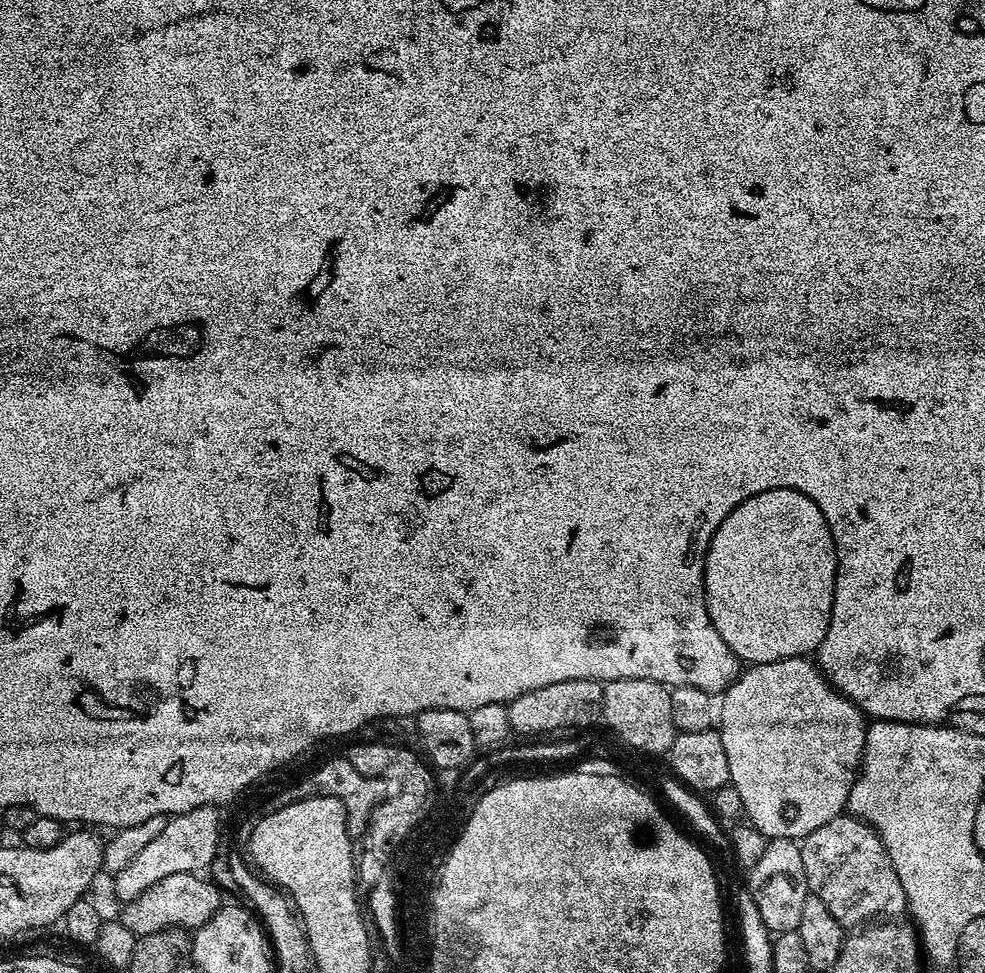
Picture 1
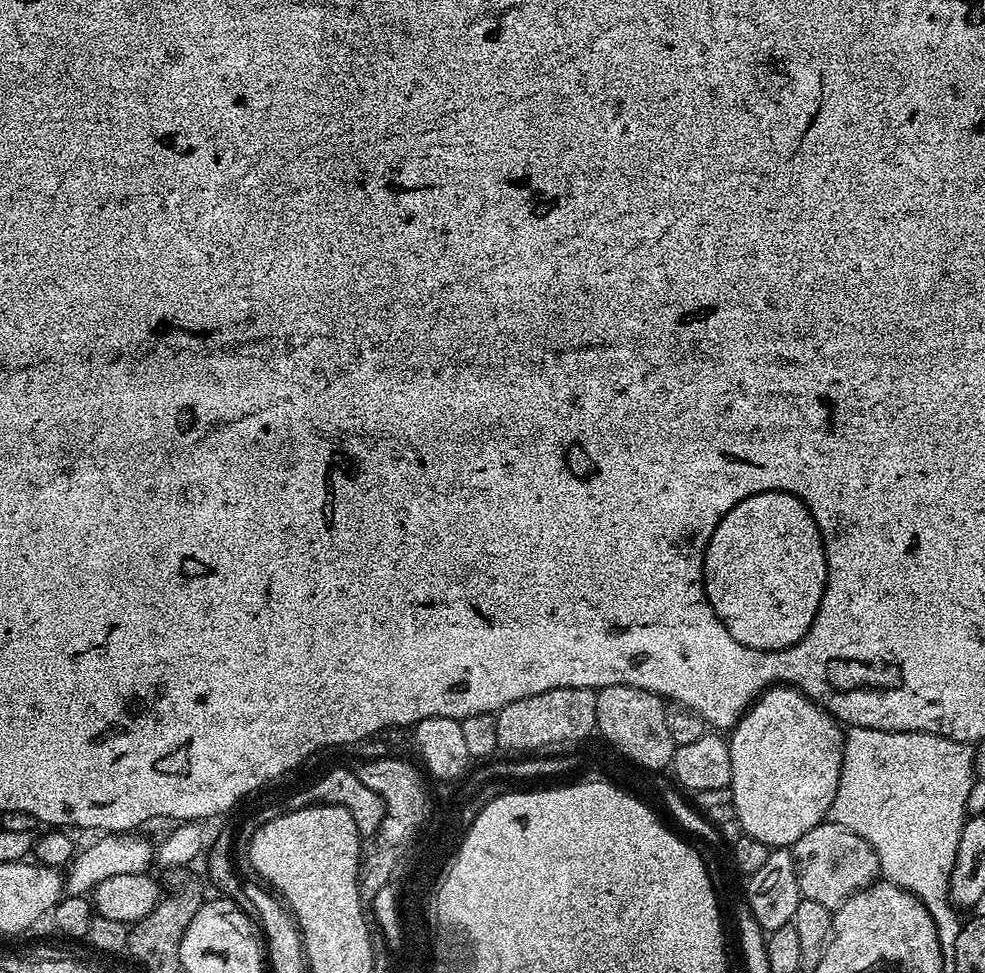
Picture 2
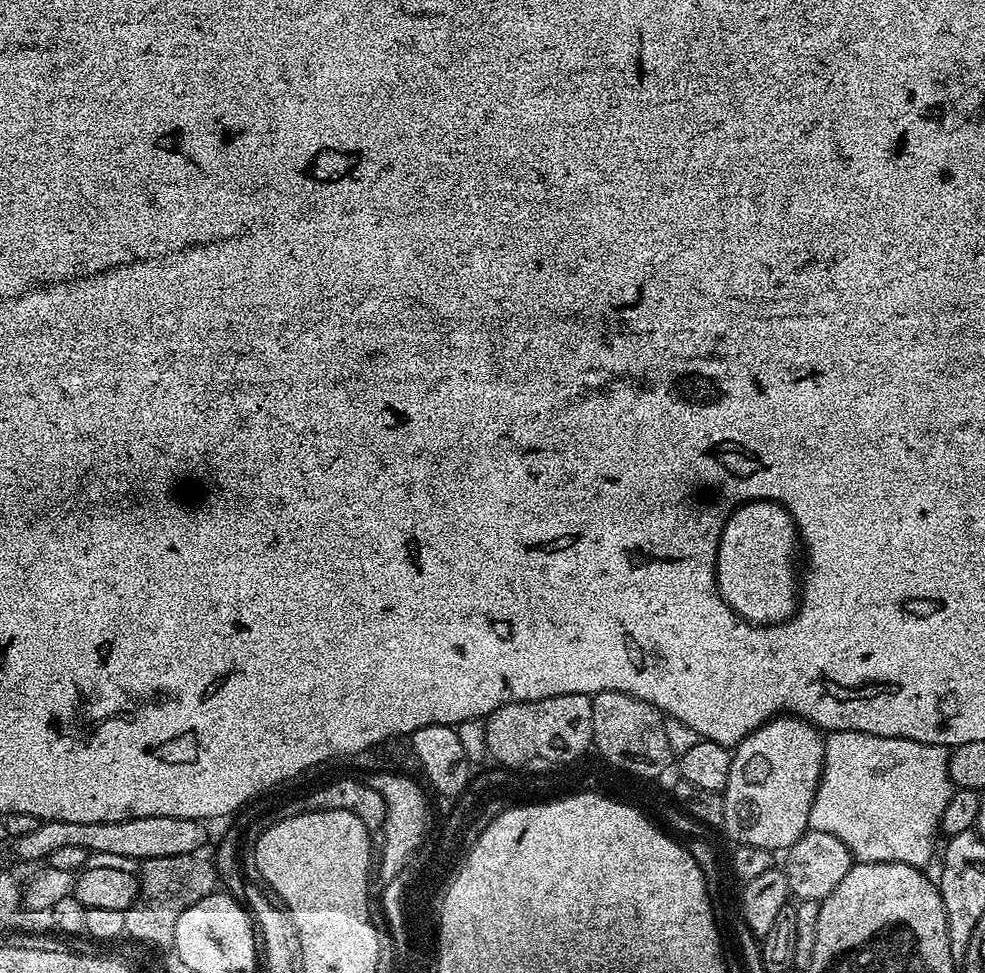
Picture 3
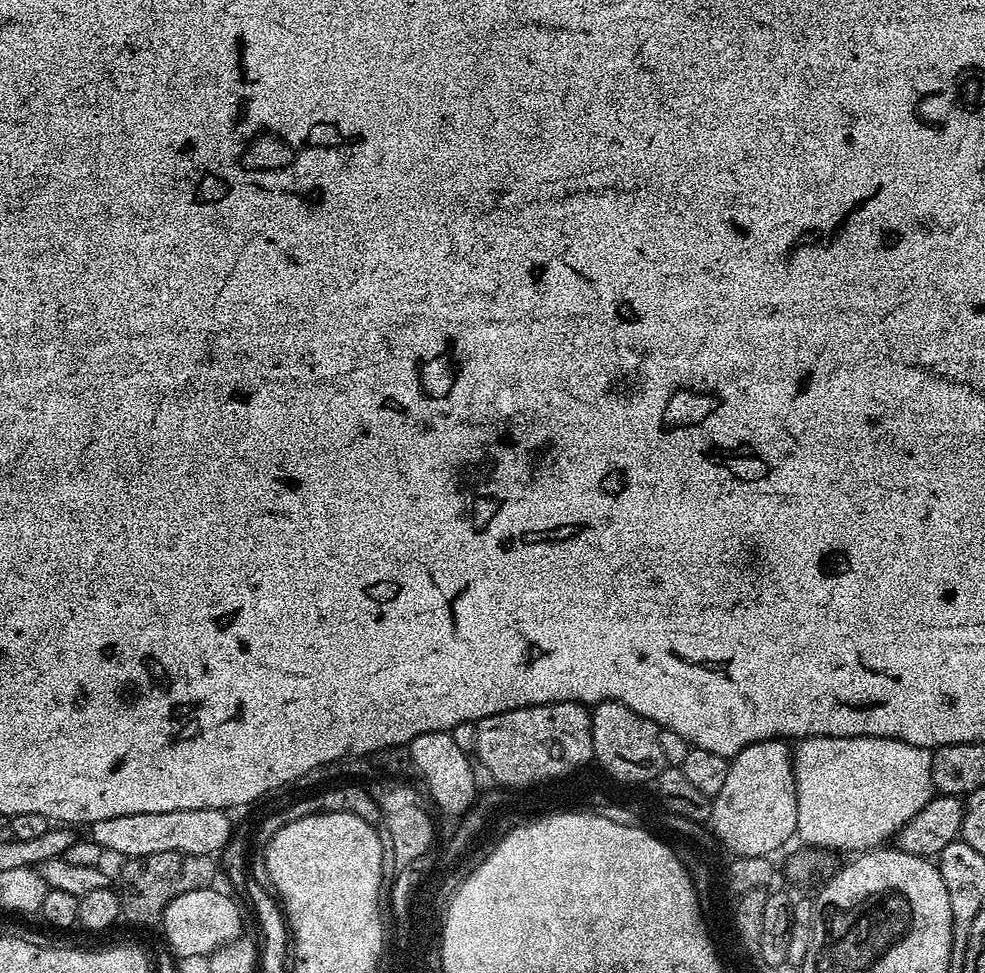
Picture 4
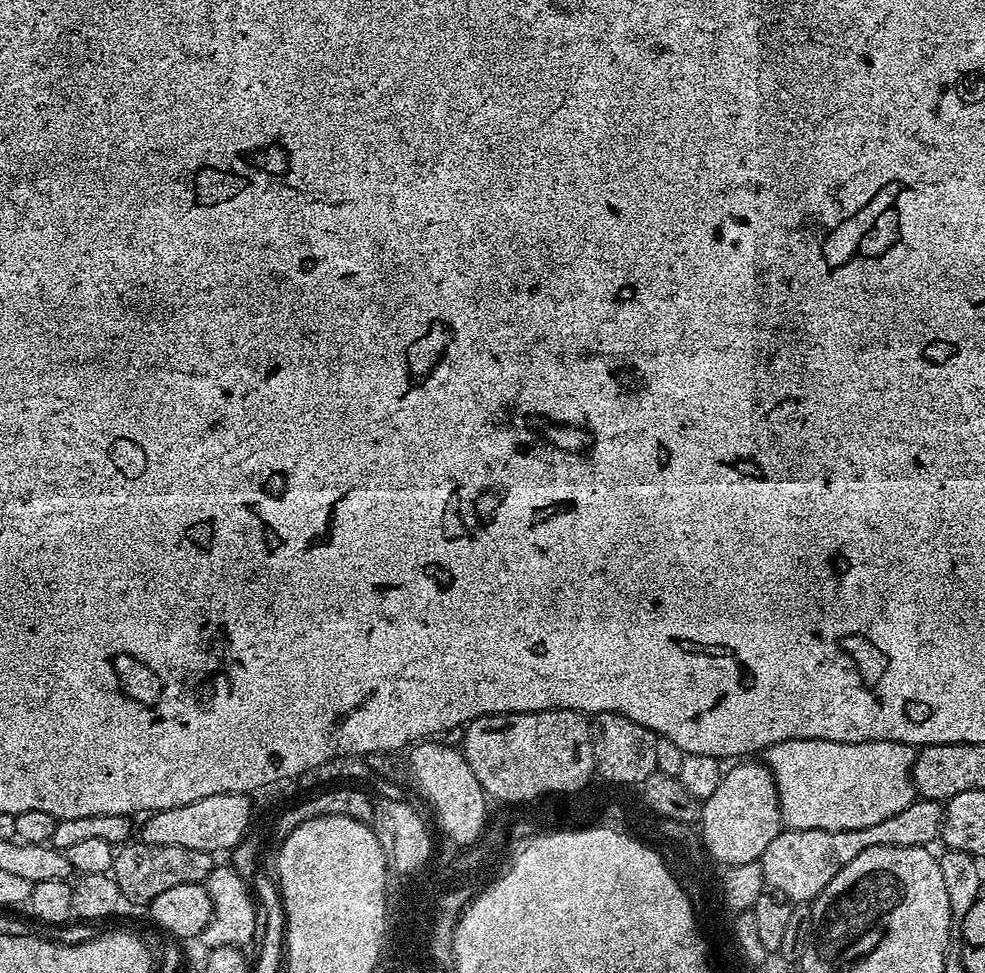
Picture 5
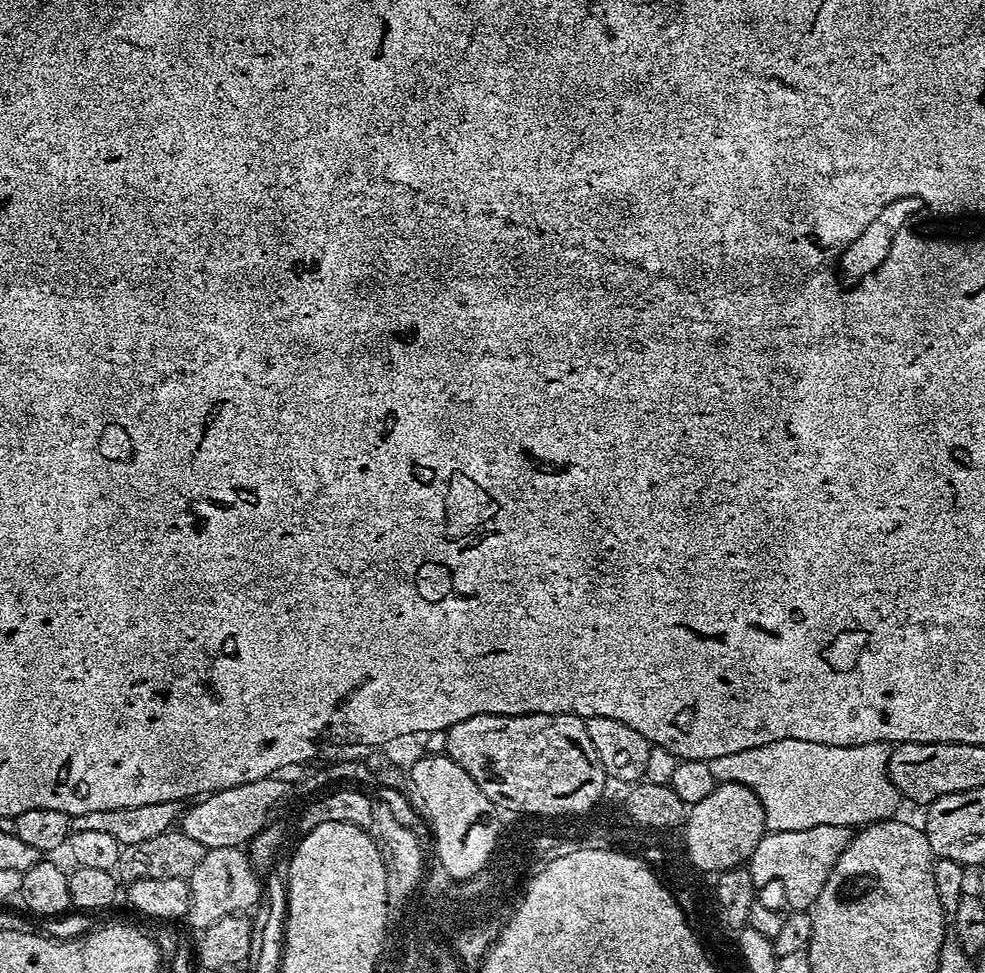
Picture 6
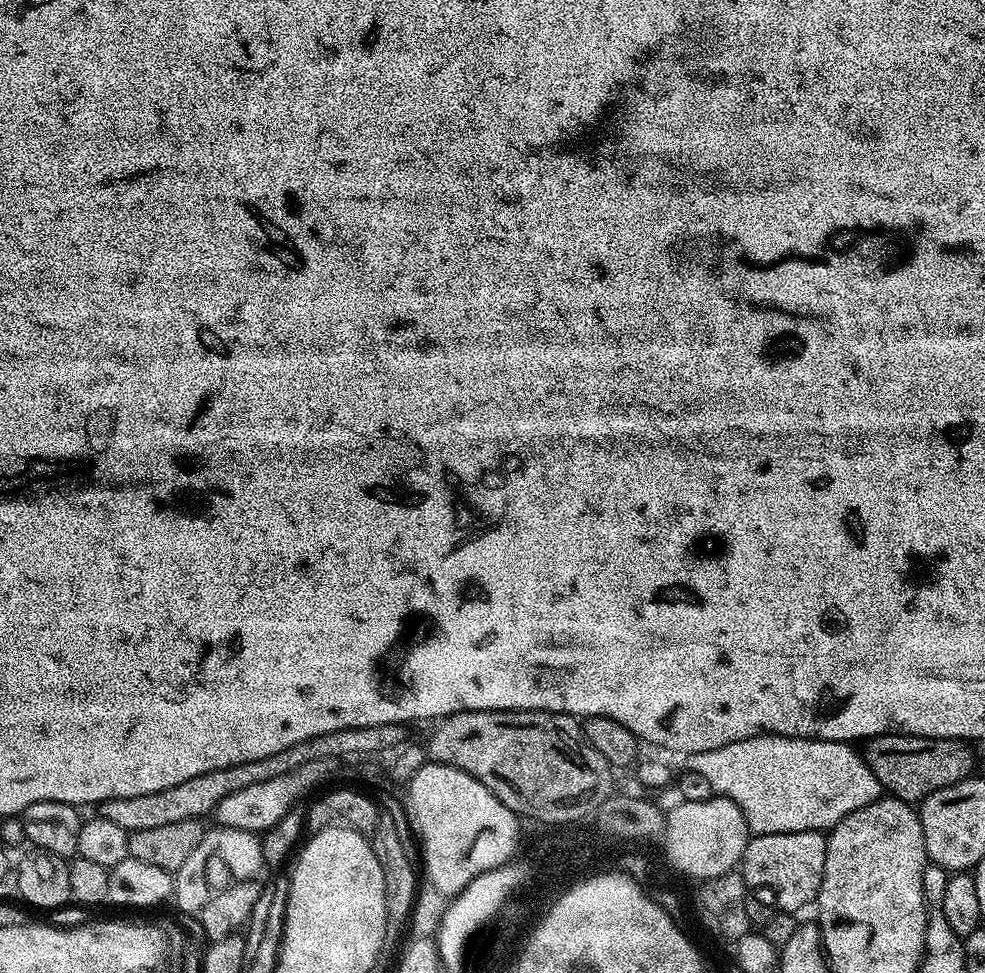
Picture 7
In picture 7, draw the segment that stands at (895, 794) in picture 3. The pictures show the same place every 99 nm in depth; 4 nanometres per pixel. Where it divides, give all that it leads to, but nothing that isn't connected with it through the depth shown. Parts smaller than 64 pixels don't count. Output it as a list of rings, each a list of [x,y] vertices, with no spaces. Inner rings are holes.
[[[755,736],[746,738],[742,742],[730,742],[730,746],[718,746],[718,750],[702,750],[698,754],[686,757],[686,768],[689,772],[704,775],[710,781],[710,790],[718,796],[724,796],[734,802],[742,810],[748,823],[748,831],[752,836],[765,836],[766,834],[790,834],[791,832],[824,832],[836,827],[846,814],[854,814],[854,810],[862,810],[862,806],[870,806],[875,800],[881,799],[882,789],[874,770],[870,770],[867,759],[855,752],[851,743],[842,740],[799,740],[789,736]]]

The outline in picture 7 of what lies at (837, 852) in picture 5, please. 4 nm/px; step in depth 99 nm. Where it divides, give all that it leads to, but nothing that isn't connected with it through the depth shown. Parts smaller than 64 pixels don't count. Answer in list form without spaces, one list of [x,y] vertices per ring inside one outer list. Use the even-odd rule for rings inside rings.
[[[791,832],[790,834],[766,834],[765,836],[752,836],[746,850],[742,854],[738,871],[742,879],[748,884],[749,889],[773,888],[776,891],[774,904],[781,912],[799,913],[799,908],[804,908],[815,901],[818,890],[822,886],[822,874],[826,870],[826,846],[828,838],[824,832]]]

